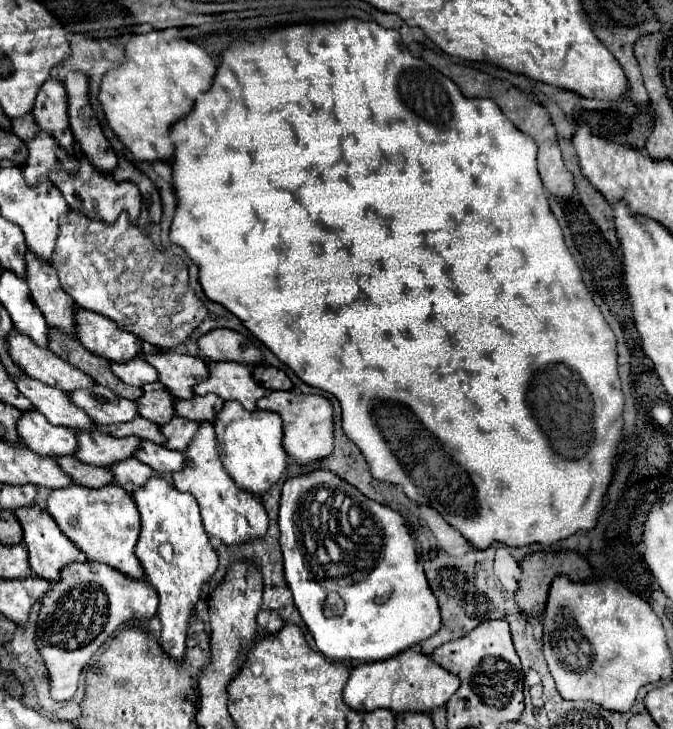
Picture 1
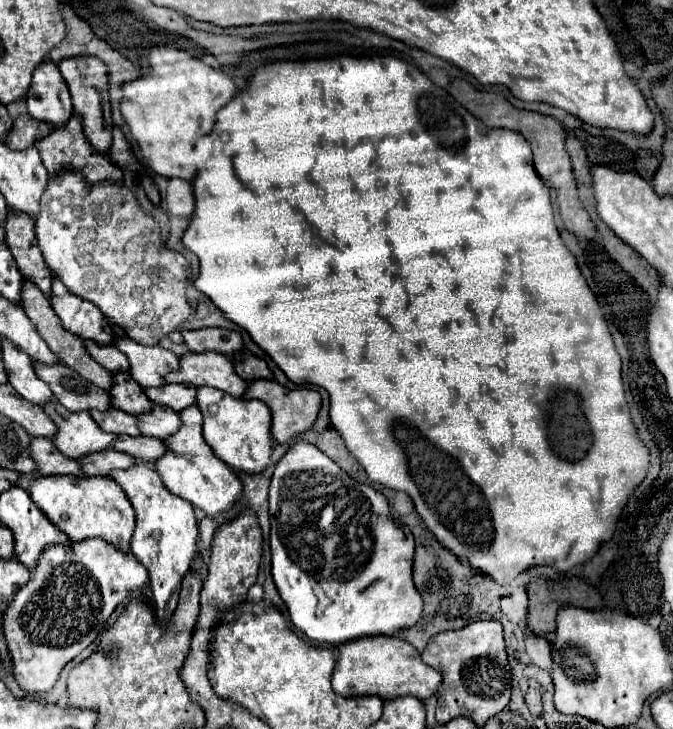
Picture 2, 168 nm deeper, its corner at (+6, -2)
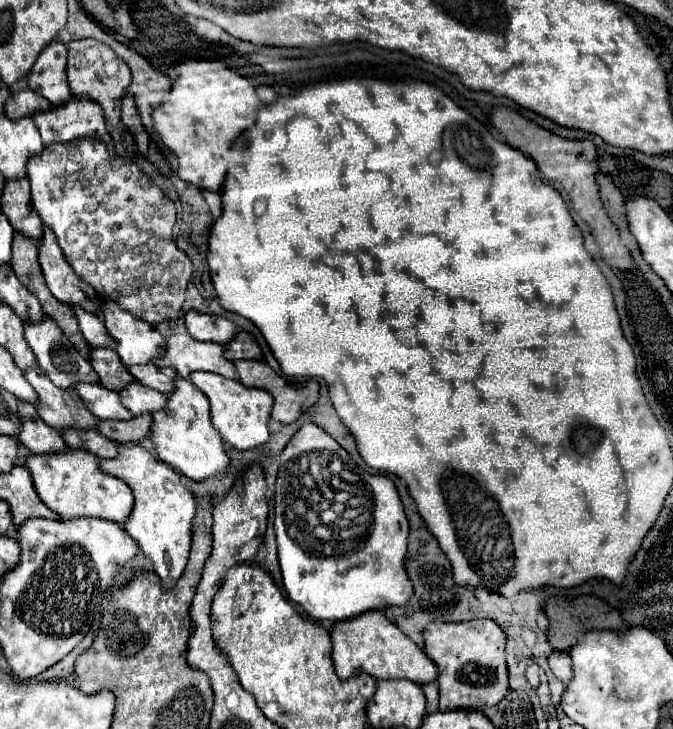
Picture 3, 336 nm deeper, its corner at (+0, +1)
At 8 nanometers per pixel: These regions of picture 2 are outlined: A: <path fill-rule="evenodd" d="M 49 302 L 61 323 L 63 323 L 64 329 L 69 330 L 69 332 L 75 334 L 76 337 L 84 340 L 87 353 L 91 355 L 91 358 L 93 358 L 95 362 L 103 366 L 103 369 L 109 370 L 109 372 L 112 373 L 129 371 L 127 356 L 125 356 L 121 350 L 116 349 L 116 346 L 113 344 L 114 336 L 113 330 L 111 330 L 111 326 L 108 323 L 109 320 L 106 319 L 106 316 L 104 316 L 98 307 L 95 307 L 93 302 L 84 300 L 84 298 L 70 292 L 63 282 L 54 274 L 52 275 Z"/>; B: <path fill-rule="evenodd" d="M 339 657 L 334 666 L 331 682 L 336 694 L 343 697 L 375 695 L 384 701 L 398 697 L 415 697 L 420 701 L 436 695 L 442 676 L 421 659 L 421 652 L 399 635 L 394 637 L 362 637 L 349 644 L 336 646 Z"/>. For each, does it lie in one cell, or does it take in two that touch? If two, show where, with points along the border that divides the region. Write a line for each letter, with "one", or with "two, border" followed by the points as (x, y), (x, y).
A: two, border (84, 340), (93, 340), (101, 345), (112, 344)
B: one

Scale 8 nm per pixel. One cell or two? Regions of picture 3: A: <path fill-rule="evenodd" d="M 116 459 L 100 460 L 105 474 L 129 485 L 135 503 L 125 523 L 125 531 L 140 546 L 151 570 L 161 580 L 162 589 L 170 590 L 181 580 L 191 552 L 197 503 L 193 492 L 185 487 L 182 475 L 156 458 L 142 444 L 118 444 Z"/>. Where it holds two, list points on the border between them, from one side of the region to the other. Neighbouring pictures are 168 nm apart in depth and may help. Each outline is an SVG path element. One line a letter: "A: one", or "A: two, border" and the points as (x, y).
A: one

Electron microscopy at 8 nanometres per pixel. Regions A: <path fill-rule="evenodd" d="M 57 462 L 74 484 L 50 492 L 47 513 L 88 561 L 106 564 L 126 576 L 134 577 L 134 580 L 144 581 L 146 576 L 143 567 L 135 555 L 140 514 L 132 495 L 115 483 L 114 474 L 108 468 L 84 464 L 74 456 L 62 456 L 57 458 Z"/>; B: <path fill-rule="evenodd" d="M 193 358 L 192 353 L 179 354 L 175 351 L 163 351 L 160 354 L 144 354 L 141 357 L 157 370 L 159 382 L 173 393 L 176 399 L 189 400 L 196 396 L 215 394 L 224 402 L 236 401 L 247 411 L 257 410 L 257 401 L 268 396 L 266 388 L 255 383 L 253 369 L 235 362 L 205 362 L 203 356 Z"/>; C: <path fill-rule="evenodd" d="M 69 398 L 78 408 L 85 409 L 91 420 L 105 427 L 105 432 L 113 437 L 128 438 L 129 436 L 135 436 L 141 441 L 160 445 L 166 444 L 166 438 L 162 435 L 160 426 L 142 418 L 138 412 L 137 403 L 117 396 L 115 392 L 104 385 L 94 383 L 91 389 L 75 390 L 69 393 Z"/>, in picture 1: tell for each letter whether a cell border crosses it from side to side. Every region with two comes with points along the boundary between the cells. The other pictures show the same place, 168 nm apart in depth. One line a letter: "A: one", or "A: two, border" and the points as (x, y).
A: two, border (74, 483), (92, 488), (114, 483)
B: two, border (208, 363), (206, 378), (199, 381), (192, 388), (196, 394)
C: two, border (139, 414), (135, 419), (113, 423), (105, 427)

